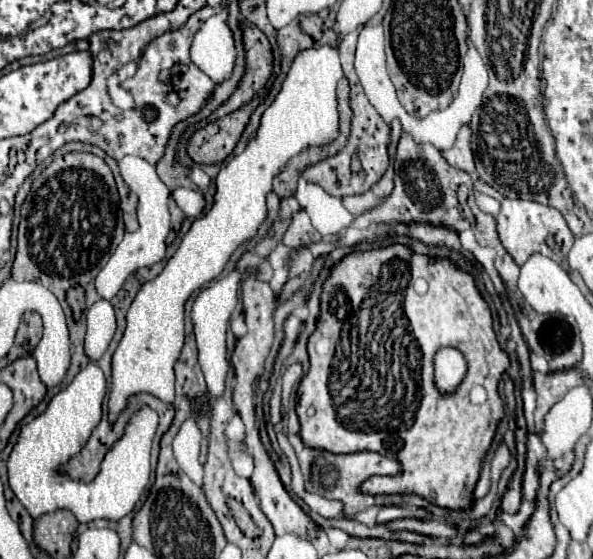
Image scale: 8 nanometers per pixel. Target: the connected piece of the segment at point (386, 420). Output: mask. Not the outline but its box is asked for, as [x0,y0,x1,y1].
[295,243,509,509]

